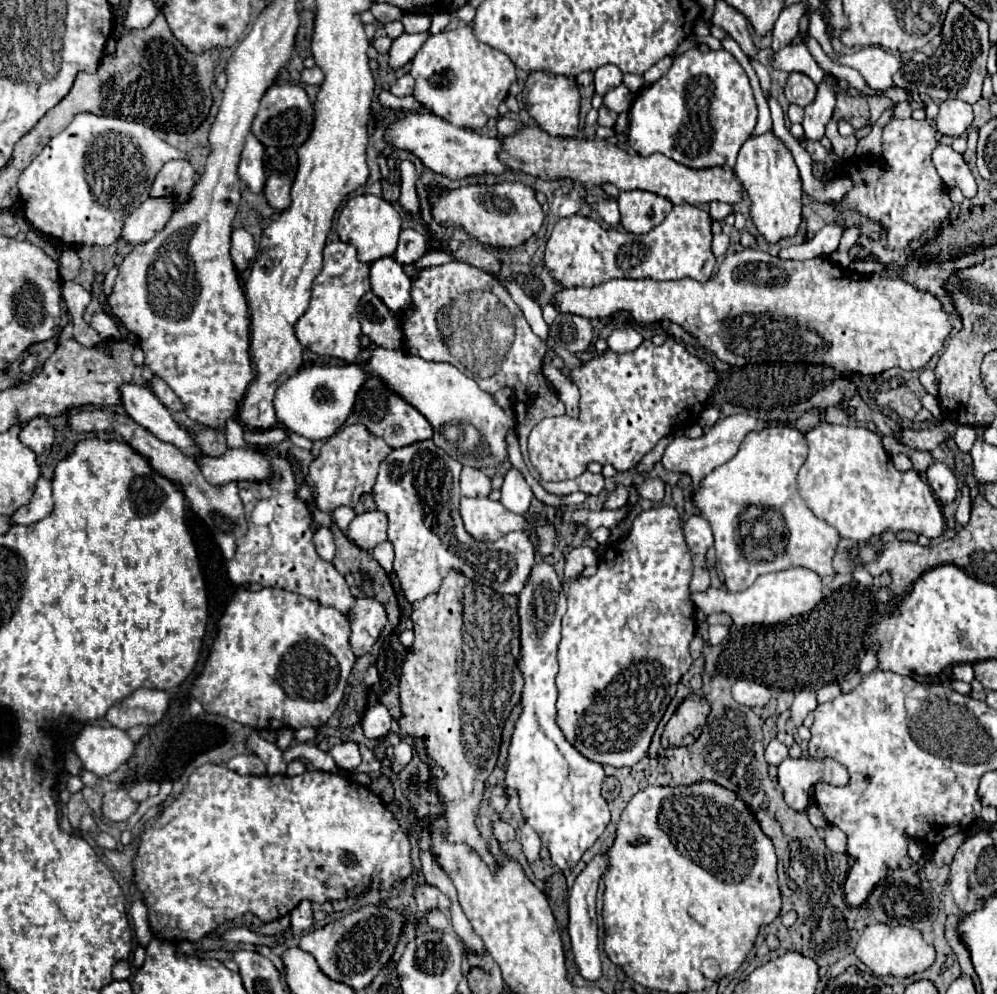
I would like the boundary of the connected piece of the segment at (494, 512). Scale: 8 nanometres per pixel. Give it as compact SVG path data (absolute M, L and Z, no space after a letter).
M461 498L461 518L465 530L481 542L495 542L507 532L529 528L525 516L513 514L489 498Z

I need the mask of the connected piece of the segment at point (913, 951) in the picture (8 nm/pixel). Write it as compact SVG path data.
M901 924L867 926L857 942L855 954L875 976L913 976L917 972L927 970L935 962L935 948L923 942L921 932Z

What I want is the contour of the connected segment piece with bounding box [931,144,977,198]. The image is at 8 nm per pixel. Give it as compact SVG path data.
M939 144L933 154L931 154L933 166L937 170L937 174L943 178L943 182L949 188L961 188L965 198L973 198L977 194L977 184L975 178L963 158L963 154L955 152L951 146L943 146Z

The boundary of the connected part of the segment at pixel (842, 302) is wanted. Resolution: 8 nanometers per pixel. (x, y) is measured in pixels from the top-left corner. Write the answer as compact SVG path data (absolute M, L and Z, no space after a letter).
M747 248L727 256L719 268L717 278L697 282L691 278L679 280L609 280L593 288L565 288L557 296L557 310L577 314L583 318L607 318L617 310L627 310L639 324L653 324L671 320L681 324L689 334L697 336L701 346L715 352L731 366L759 364L759 362L807 362L827 364L839 372L849 374L881 374L893 366L903 370L919 370L929 358L941 350L949 334L947 314L937 298L919 292L897 278L879 278L841 270L829 258L811 260L781 260L767 252Z

